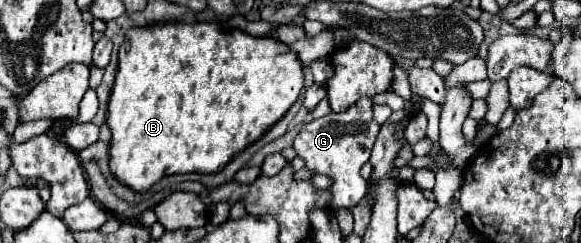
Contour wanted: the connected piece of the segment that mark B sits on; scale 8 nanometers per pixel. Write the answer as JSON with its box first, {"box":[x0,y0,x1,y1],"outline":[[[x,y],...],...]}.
{"box":[108,22,304,192],"outline":[[[166,22],[166,24],[150,24],[142,28],[130,28],[126,32],[126,38],[120,46],[120,64],[118,64],[118,74],[116,82],[112,88],[112,96],[108,102],[108,126],[112,130],[112,142],[110,142],[110,170],[112,174],[124,182],[126,186],[142,192],[148,190],[152,184],[156,184],[164,174],[186,174],[186,172],[198,172],[198,174],[212,174],[222,170],[234,154],[242,152],[246,146],[256,142],[270,126],[274,126],[286,112],[288,108],[296,102],[300,96],[300,90],[304,86],[304,66],[298,60],[298,54],[292,52],[284,42],[272,38],[272,36],[248,36],[242,30],[232,30],[226,32],[222,30],[216,22]]]}

